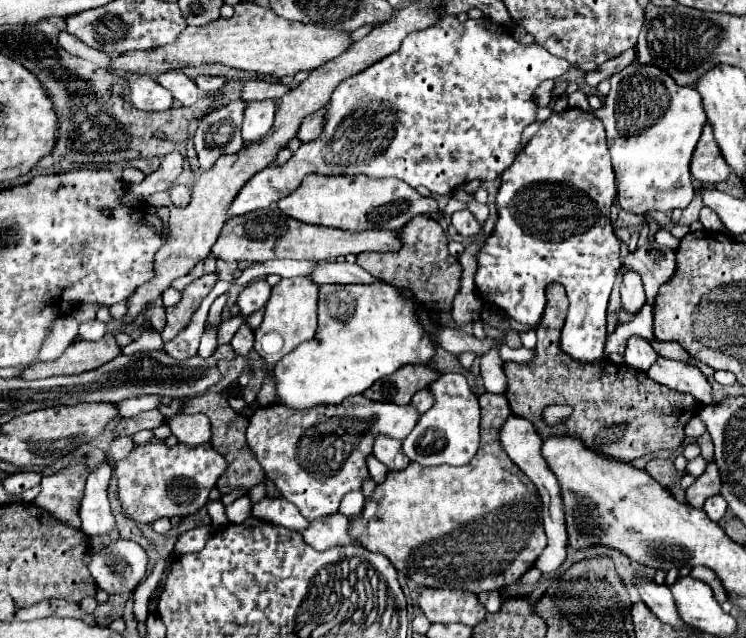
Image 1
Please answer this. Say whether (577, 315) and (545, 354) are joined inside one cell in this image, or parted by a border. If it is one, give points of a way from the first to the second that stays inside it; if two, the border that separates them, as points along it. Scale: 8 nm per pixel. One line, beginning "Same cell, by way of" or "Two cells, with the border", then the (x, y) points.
Two cells, with the border (553, 284), (562, 285), (568, 298), (568, 312), (560, 335), (560, 347), (572, 359), (590, 363)

